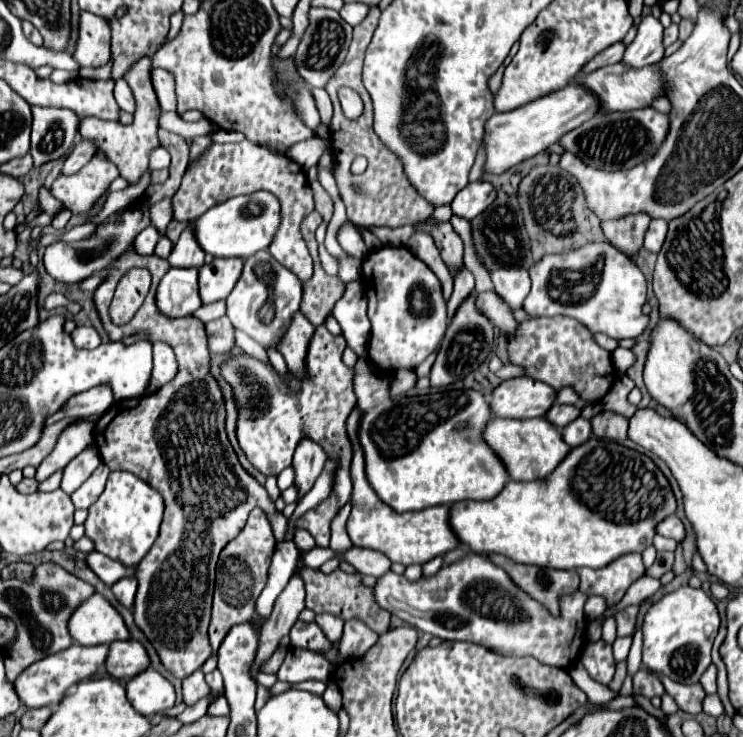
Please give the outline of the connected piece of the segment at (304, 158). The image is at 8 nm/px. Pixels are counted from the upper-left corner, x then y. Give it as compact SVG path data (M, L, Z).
M312 137L308 141L300 141L300 143L292 145L292 149L288 149L286 155L292 157L296 163L304 165L304 167L310 167L310 165L318 163L324 149L326 149L324 141L318 139L318 137Z

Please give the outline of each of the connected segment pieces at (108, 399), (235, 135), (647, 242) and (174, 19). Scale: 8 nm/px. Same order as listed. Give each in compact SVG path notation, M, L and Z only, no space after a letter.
M96 387L96 389L90 389L90 391L78 393L72 399L68 399L54 415L46 417L44 427L58 423L62 419L68 419L68 417L102 415L112 405L112 401L114 401L114 397L112 397L112 391L108 387Z
M218 129L216 133L210 135L210 139L212 139L212 143L236 143L236 141L242 141L244 135L238 133L238 131L222 131L222 129Z
M652 219L650 221L650 227L646 231L646 237L644 237L644 247L648 251L654 251L658 253L662 243L664 243L664 237L666 237L666 229L668 229L668 223L664 219Z
M179 11L178 13L172 15L170 18L170 30L168 32L165 44L176 37L176 35L179 33L183 22L183 17L184 14L182 11Z

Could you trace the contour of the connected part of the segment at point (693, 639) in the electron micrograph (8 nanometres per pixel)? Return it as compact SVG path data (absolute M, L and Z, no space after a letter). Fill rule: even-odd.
M684 585L664 595L646 613L642 627L644 631L642 663L654 673L668 675L670 679L684 685L694 685L710 665L710 649L718 629L720 629L720 615L714 601L702 589Z

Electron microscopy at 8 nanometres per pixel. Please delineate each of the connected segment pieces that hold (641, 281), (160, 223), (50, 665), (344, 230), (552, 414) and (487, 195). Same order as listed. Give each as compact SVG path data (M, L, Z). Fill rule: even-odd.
M610 243L584 245L584 249L548 255L542 261L532 265L530 277L532 277L532 291L524 301L524 311L530 313L532 317L566 315L566 317L578 319L592 333L600 331L612 339L626 339L626 337L634 339L648 325L648 317L642 315L642 305L646 301L646 279L640 273L640 269Z
M164 197L158 203L150 205L150 219L152 219L152 225L164 235L168 223L170 223L166 219L172 219L172 197Z
M70 645L68 649L56 653L56 655L48 655L42 661L32 663L26 671L22 671L22 675L14 681L16 685L16 693L20 697L20 701L26 707L46 707L46 705L58 705L62 701L62 697L66 695L68 687L80 683L82 679L92 677L100 665L104 665L108 657L108 645L94 645L94 647L86 647L86 645Z
M344 223L342 227L340 227L340 231L338 231L338 243L340 243L340 247L344 249L344 253L348 253L350 257L354 257L354 259L366 259L366 255L368 255L368 247L364 245L364 241L362 241L362 235L358 233L358 229L352 225L352 223Z
M552 405L552 409L548 411L548 421L558 427L564 429L564 425L572 423L576 417L580 417L580 409L574 405Z
M488 181L468 183L452 201L452 211L458 217L474 219L496 199L496 189Z

